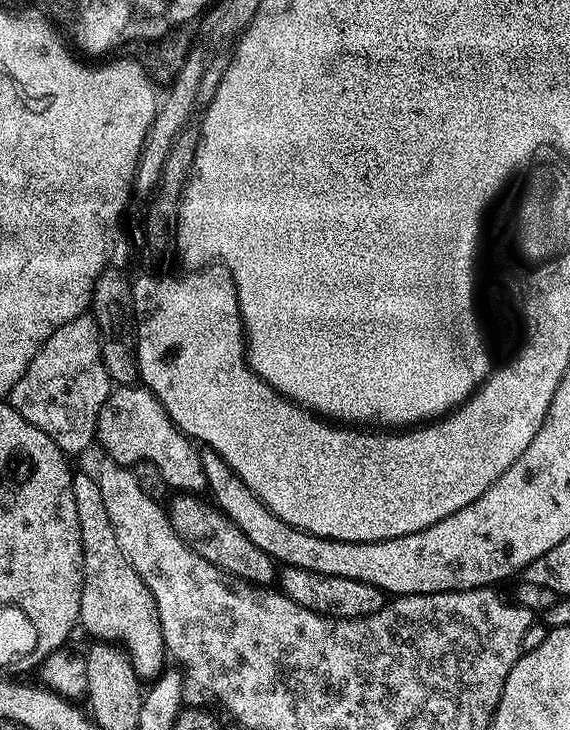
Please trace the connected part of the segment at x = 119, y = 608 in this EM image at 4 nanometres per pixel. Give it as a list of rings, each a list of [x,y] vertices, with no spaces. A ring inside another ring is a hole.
[[[95,475],[72,477],[74,506],[78,510],[78,530],[84,555],[84,581],[79,623],[97,641],[115,644],[123,649],[141,681],[152,682],[165,671],[166,649],[158,606],[154,594],[130,566],[114,538],[114,526],[102,506],[102,490],[98,490]]]

